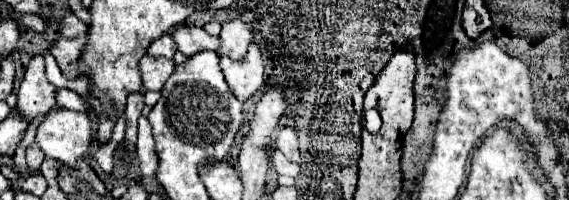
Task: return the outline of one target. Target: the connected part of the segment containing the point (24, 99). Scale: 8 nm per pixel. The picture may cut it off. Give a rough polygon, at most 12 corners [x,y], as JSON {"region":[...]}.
{"region":[[44,58],[30,60],[18,90],[18,112],[28,120],[56,106]]}

